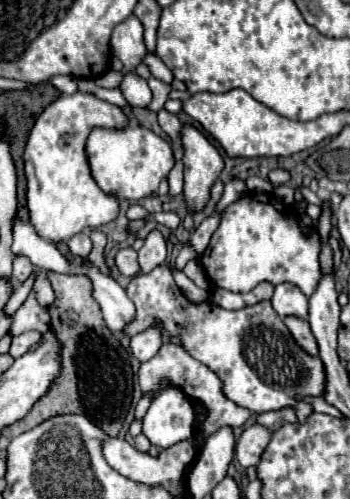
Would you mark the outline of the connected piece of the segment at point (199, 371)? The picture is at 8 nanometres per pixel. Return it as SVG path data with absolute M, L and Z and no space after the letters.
M164 342L162 348L158 350L158 354L156 354L152 360L148 360L148 362L144 362L144 364L140 366L138 376L140 376L142 392L160 388L160 380L162 380L162 378L170 378L172 384L178 386L184 394L188 394L190 398L200 400L200 402L208 408L208 416L206 416L206 420L204 420L204 424L202 424L202 430L204 430L206 436L208 436L210 432L216 432L220 426L240 428L240 426L244 426L244 424L248 422L248 418L250 418L250 410L236 406L236 404L222 392L222 386L224 386L224 384L222 384L222 380L220 380L220 376L218 376L216 372L212 372L206 364L198 362L196 358L192 358L182 346L176 346L176 344L172 344L172 342Z

